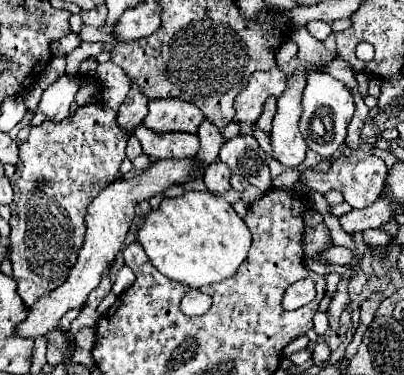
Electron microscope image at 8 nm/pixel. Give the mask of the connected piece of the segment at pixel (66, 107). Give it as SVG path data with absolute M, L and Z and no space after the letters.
M62 75L44 91L38 103L38 111L42 111L46 119L52 123L64 121L68 117L76 91L78 91L78 75Z

